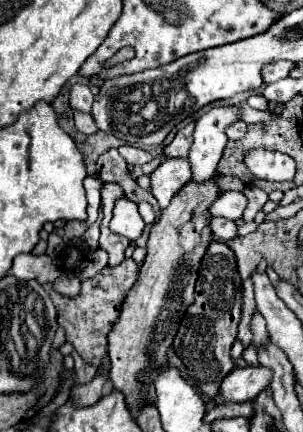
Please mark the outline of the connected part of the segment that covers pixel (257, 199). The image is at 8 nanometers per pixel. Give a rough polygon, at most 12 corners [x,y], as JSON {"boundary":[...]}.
{"boundary":[[246,185],[248,197],[242,221],[254,221],[256,213],[266,205],[268,193],[256,185]]}

